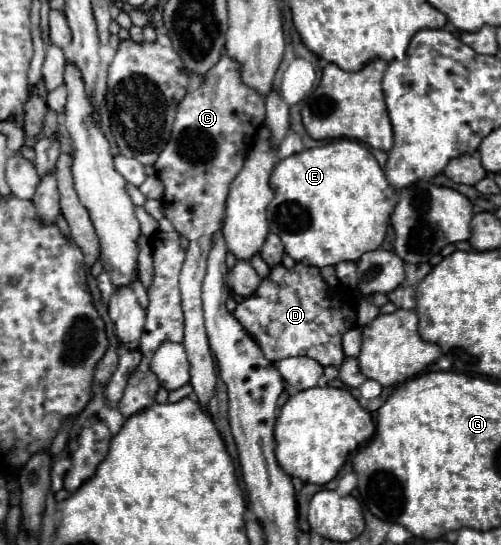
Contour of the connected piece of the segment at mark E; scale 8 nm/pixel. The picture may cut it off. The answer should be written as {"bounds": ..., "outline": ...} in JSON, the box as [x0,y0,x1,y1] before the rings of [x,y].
{"bounds":[268,140,398,266],"outline":[[[332,140],[324,146],[304,150],[280,160],[272,172],[270,184],[274,188],[274,200],[268,204],[270,232],[278,234],[286,252],[308,266],[336,266],[338,262],[356,262],[360,254],[378,250],[388,230],[388,218],[398,202],[394,188],[388,184],[382,168],[370,150],[356,140]]]}

